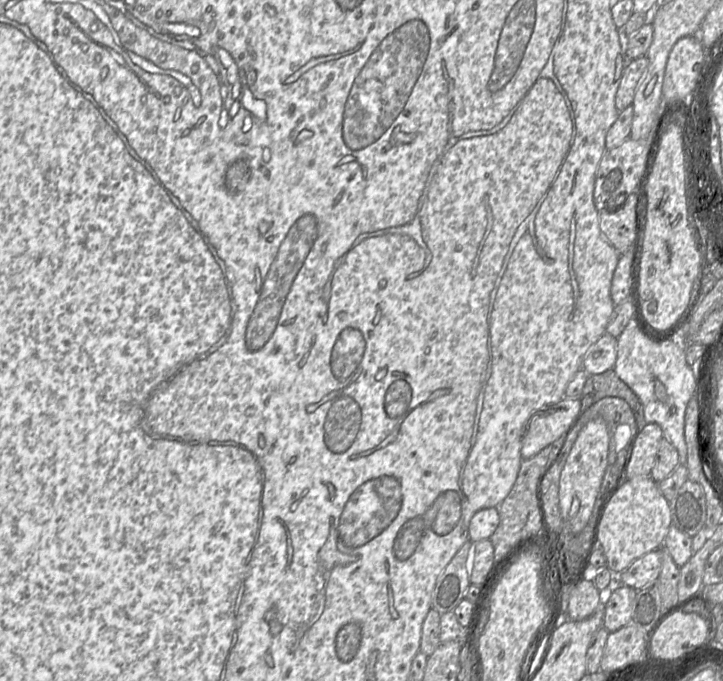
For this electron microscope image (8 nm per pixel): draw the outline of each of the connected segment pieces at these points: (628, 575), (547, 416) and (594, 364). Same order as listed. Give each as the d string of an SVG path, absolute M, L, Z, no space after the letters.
M656 549L636 559L628 568L615 576L621 584L640 590L656 582L661 570L661 549Z
M564 397L557 404L533 415L522 438L522 460L532 458L560 436L567 434L581 413L580 399Z
M604 334L584 356L582 369L587 374L596 375L613 369L617 358L617 338Z

